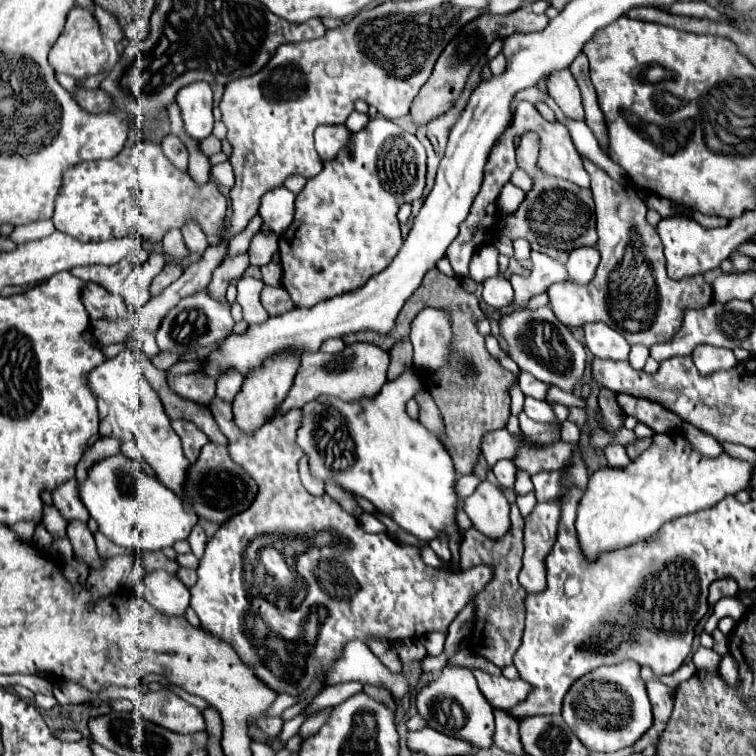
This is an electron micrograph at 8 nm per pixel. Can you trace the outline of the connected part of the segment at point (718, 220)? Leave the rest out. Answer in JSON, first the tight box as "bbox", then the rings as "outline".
{"bbox":[693,211,729,227],"outline":[[[693,211],[693,219],[703,227],[725,227],[729,225],[727,217],[715,217],[715,215],[703,215],[699,211]]]}

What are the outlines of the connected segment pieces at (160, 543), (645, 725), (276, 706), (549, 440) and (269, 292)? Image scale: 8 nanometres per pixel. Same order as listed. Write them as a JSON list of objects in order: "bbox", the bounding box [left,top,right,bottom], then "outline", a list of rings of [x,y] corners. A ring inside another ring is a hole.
[{"bbox":[79,455,197,551],"outline":[[[115,455],[91,467],[87,479],[79,483],[81,501],[87,505],[99,531],[115,545],[135,551],[161,551],[191,535],[197,515],[189,511],[181,497],[165,487],[157,477],[149,477],[133,459]]]},{"bbox":[563,661,651,753],"outline":[[[623,661],[613,667],[599,667],[577,679],[563,699],[563,721],[573,729],[589,751],[613,753],[641,739],[651,727],[651,703],[647,697],[641,667],[635,661]]]},{"bbox":[265,695,297,717],"outline":[[[279,695],[277,701],[269,707],[269,713],[265,713],[265,717],[277,717],[277,715],[281,715],[287,707],[291,707],[291,705],[295,705],[295,703],[297,703],[295,697],[291,697],[291,695]]]},{"bbox":[518,412,560,444],"outline":[[[524,412],[519,414],[518,419],[521,431],[533,440],[544,444],[552,444],[560,440],[560,429],[556,425],[534,422]]]},{"bbox":[261,287,295,315],"outline":[[[263,287],[261,303],[269,315],[281,315],[295,309],[289,293],[285,293],[285,289],[281,287]]]}]

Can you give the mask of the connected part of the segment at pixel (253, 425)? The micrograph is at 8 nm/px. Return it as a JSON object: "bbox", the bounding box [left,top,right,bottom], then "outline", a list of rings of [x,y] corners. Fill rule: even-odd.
{"bbox":[233,353,299,433],"outline":[[[281,353],[281,357],[277,355],[273,361],[267,361],[261,369],[255,369],[253,373],[247,375],[247,383],[241,387],[239,395],[233,401],[233,423],[241,429],[241,433],[257,431],[275,415],[275,409],[285,401],[293,385],[297,367],[299,367],[299,361],[293,353]]]}

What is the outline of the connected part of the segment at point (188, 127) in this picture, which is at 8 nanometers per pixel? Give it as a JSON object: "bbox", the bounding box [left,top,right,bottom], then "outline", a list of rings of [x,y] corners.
{"bbox":[177,81,213,139],"outline":[[[197,81],[193,85],[185,85],[181,93],[177,93],[177,103],[181,107],[181,117],[185,123],[185,131],[195,139],[205,139],[213,131],[213,91],[207,81]]]}

